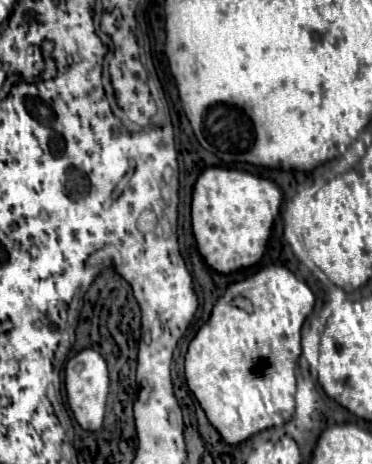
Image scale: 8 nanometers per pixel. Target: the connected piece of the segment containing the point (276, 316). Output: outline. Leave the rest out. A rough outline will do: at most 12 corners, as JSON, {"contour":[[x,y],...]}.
{"contour":[[284,266],[226,288],[186,352],[226,444],[296,410],[314,294]]}

